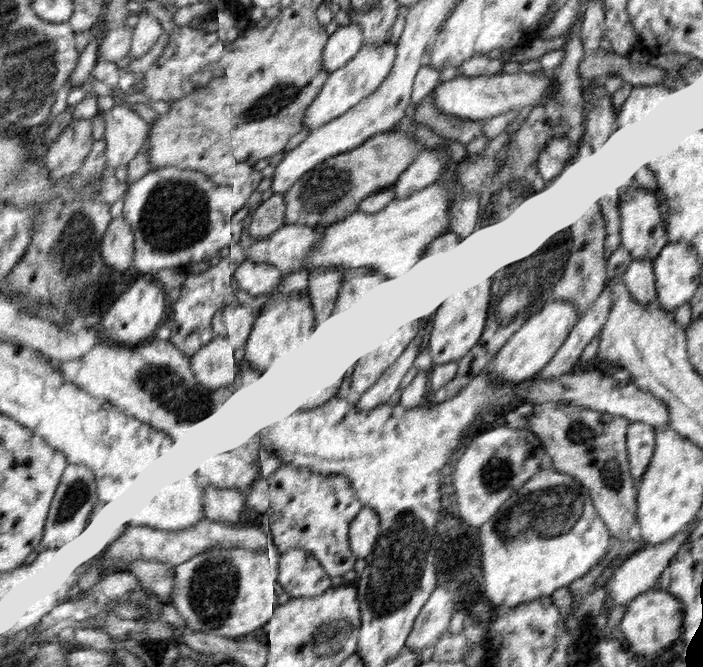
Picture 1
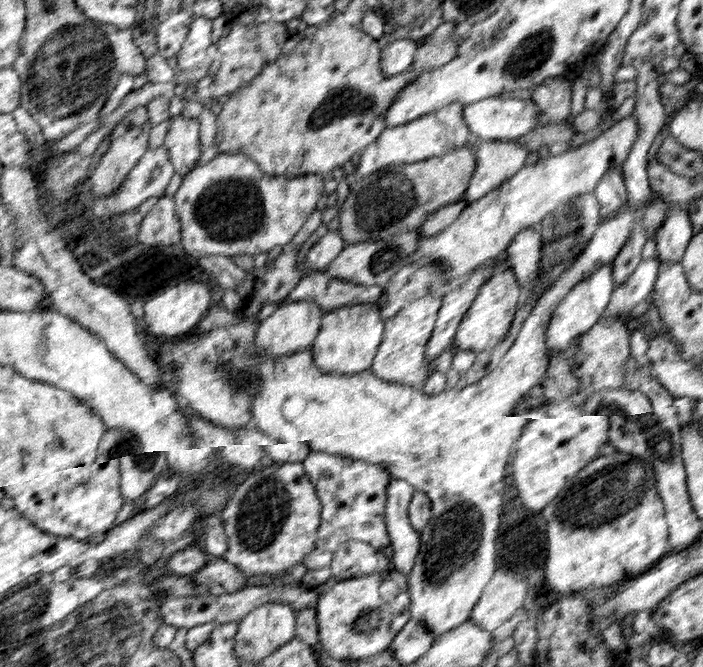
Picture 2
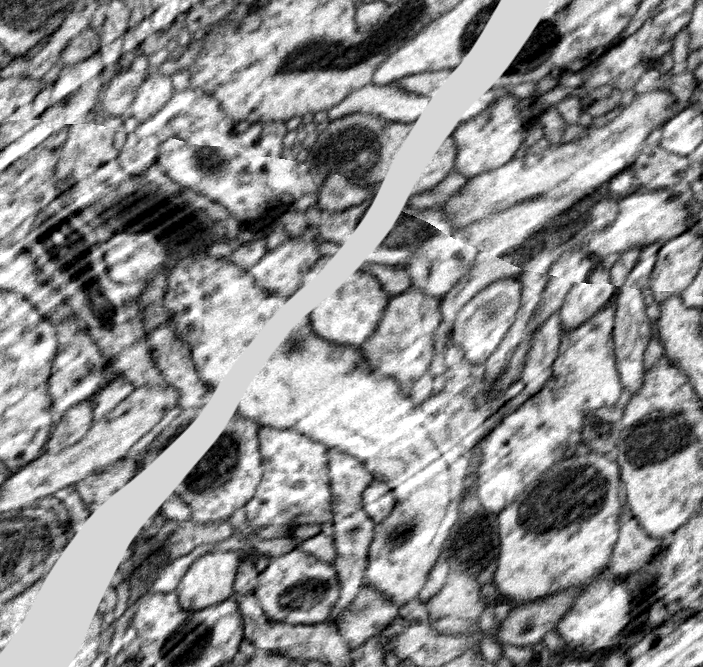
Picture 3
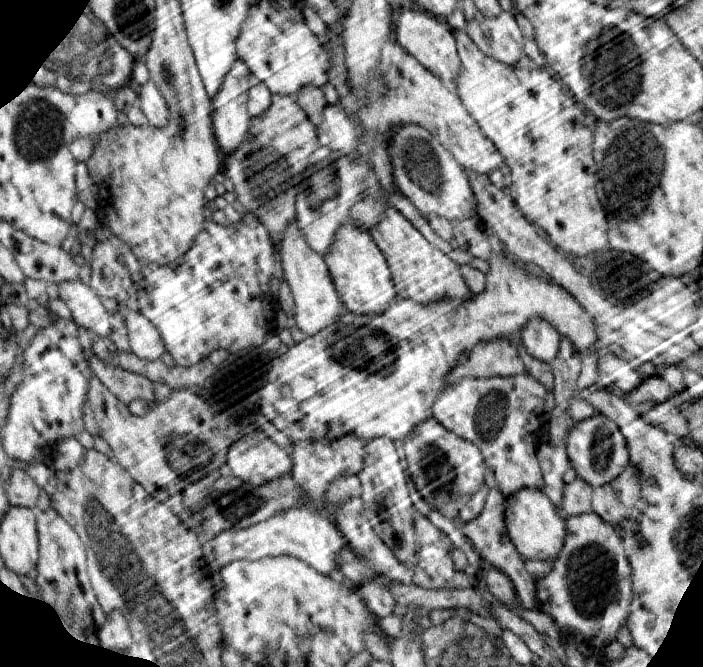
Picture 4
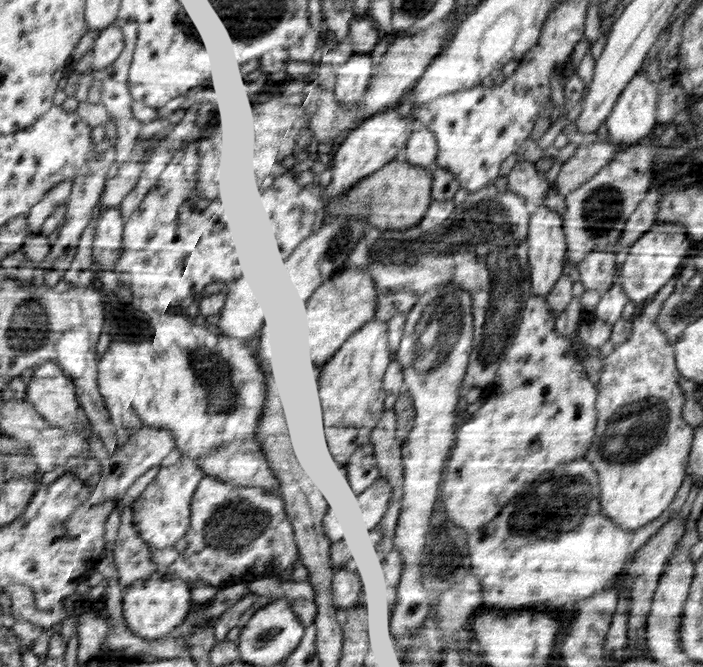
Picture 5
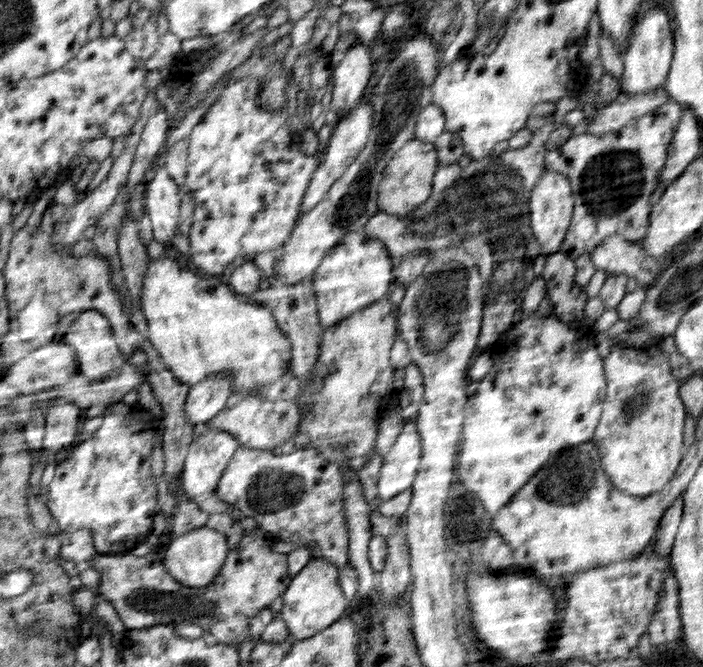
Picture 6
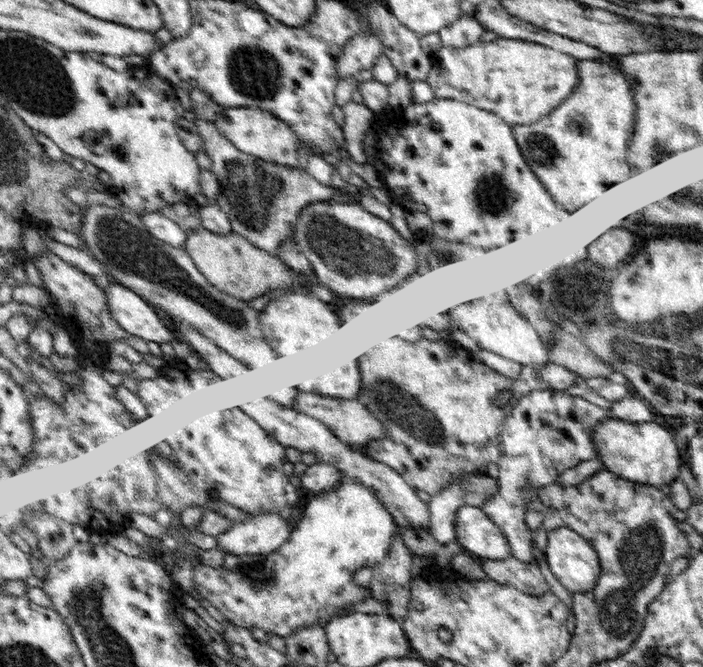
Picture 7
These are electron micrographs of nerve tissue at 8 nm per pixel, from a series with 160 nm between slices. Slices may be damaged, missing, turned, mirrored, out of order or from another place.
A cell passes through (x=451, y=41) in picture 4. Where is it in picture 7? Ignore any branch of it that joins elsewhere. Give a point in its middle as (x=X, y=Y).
(x=255, y=131)

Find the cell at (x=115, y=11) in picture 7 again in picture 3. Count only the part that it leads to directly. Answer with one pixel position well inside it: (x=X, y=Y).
(x=684, y=134)

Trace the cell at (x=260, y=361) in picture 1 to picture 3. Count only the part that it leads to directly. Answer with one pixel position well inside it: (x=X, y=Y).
(x=348, y=308)

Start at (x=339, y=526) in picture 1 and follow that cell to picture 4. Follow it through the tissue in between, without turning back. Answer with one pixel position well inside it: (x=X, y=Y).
(x=505, y=417)

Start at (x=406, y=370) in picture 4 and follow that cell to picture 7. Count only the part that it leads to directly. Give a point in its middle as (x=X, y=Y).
(x=310, y=578)

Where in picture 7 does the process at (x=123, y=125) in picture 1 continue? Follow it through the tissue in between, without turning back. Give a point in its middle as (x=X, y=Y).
(x=261, y=534)

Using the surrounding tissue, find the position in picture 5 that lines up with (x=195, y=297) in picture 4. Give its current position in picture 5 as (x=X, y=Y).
(x=165, y=244)

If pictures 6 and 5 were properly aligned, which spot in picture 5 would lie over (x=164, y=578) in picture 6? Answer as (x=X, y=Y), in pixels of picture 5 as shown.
(x=113, y=611)

